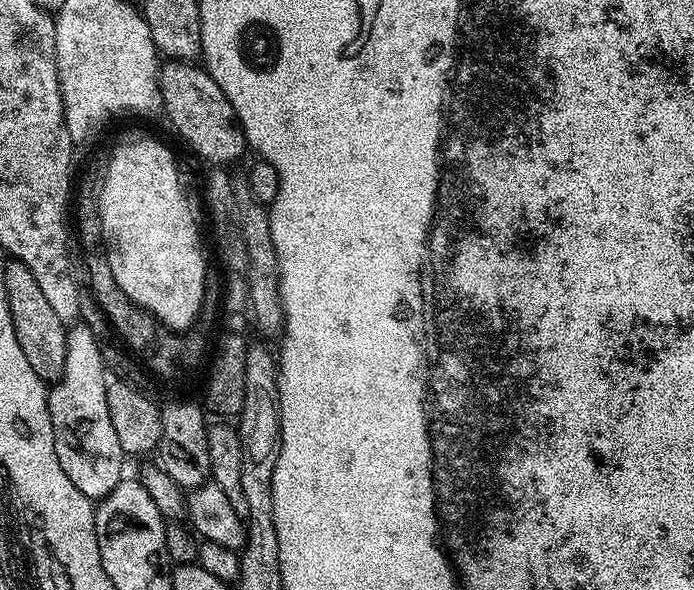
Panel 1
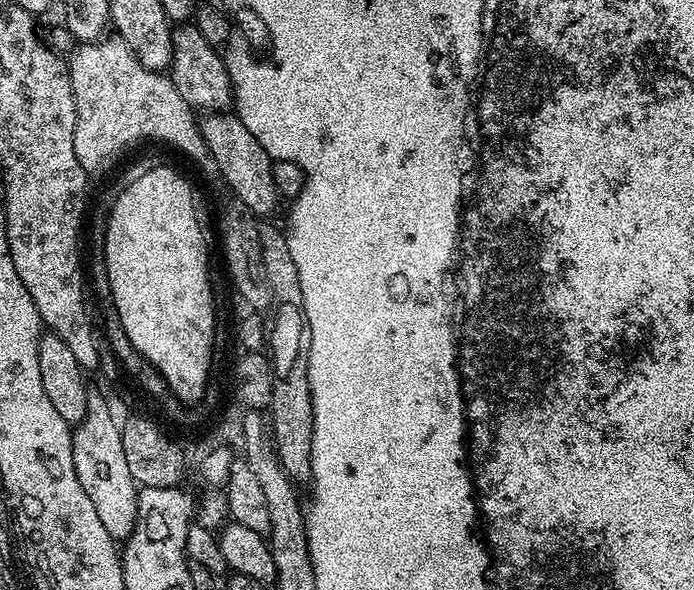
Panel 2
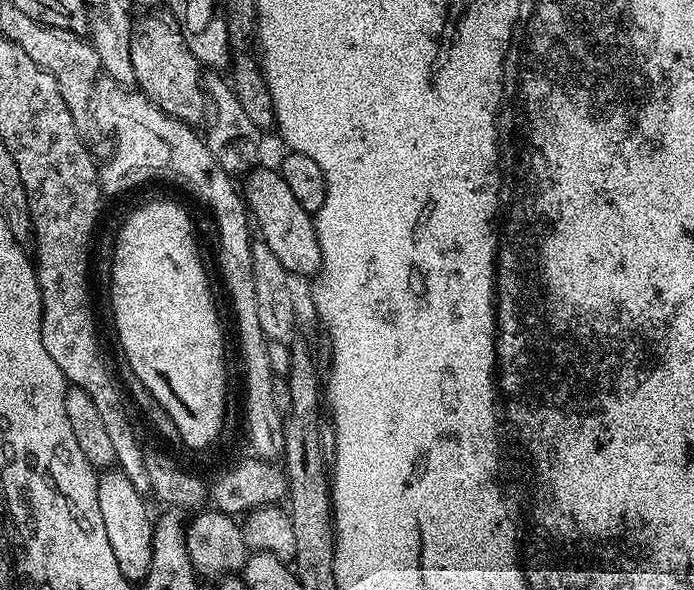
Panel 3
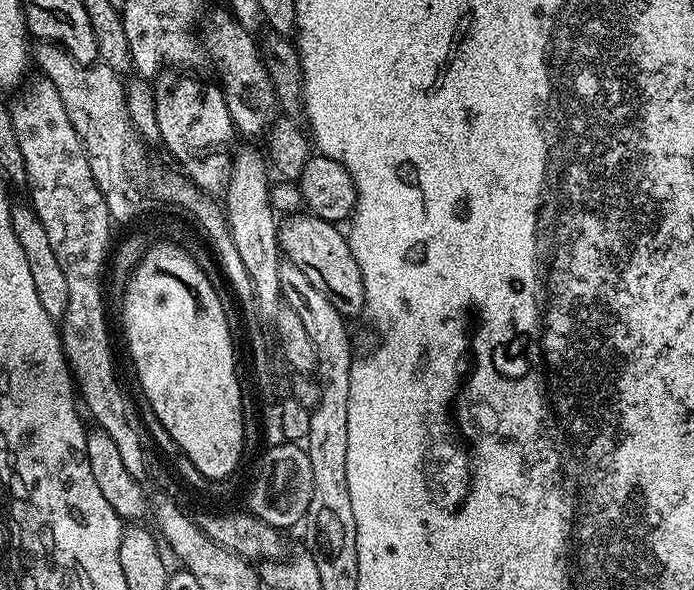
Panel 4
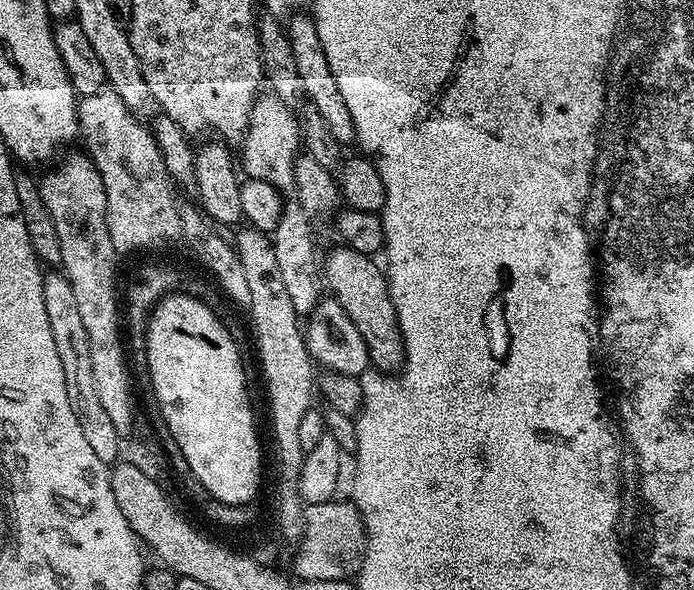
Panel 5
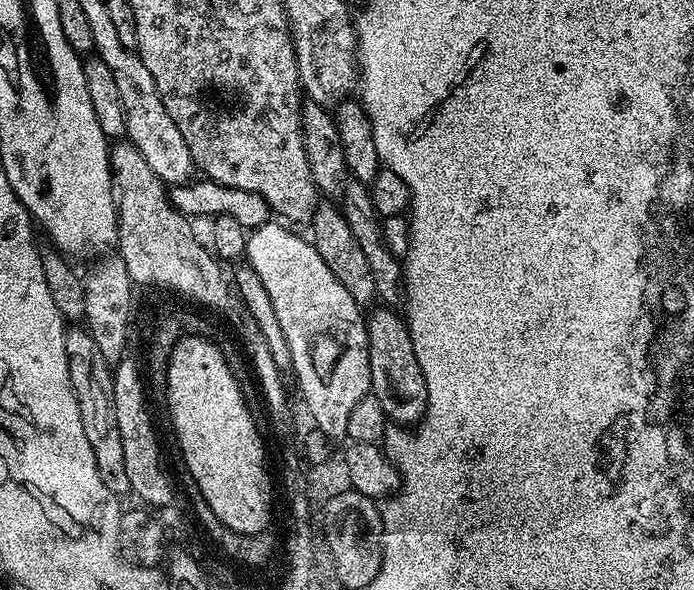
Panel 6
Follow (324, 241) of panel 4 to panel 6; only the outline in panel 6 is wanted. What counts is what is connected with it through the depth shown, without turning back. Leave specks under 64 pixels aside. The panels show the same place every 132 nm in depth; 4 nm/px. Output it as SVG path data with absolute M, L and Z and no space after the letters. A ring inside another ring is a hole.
M376 306L367 313L366 323L371 393L374 398L378 398L382 410L393 425L415 425L424 414L428 391L422 378L422 366L418 366L418 358L414 358L414 342L408 333L405 317L391 307Z

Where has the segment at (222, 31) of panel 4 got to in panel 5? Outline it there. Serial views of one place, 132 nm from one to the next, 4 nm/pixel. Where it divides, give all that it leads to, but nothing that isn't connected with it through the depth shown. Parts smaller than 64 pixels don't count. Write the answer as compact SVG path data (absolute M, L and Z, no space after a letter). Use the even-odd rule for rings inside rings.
M271 94L257 96L252 104L248 128L244 131L240 146L238 164L247 179L270 182L270 186L274 186L285 198L293 195L294 168L302 152L300 121L293 108L286 106L279 98Z

